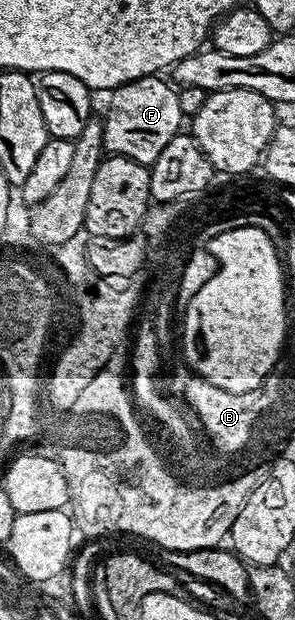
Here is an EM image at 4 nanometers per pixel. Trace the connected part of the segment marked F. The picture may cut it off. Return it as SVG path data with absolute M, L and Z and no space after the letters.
M158 74L142 76L139 80L133 80L113 89L111 96L114 97L110 100L110 109L104 112L102 126L102 133L104 134L102 146L107 153L115 156L127 156L136 162L149 166L156 162L156 158L160 158L160 150L164 150L164 146L168 146L168 142L172 142L172 138L179 135L181 128L178 127L184 121L184 115L178 101L178 92L175 89L170 89L161 80L162 78Z

